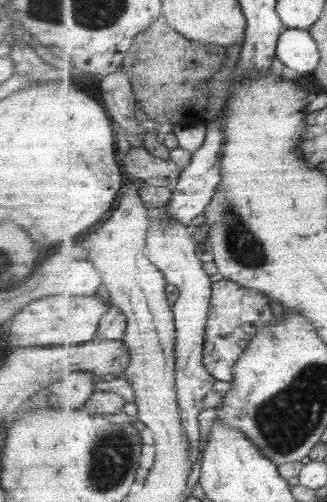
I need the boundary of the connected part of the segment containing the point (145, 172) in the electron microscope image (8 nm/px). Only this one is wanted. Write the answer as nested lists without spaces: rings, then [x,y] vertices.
[[[131,147],[120,163],[140,184],[167,187],[171,190],[178,186],[184,170],[169,159],[163,160],[149,154],[144,147]]]

